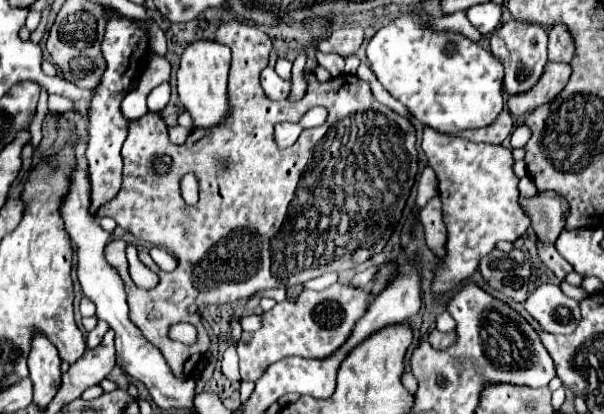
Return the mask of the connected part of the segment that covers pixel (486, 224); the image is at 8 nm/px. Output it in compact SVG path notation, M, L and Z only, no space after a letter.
M433 128L423 130L423 152L439 180L439 196L443 200L443 222L447 226L447 254L437 262L437 280L433 292L447 294L467 280L479 260L487 256L499 240L515 242L529 228L529 216L519 204L517 176L513 172L511 148L489 142L471 142L437 134Z

